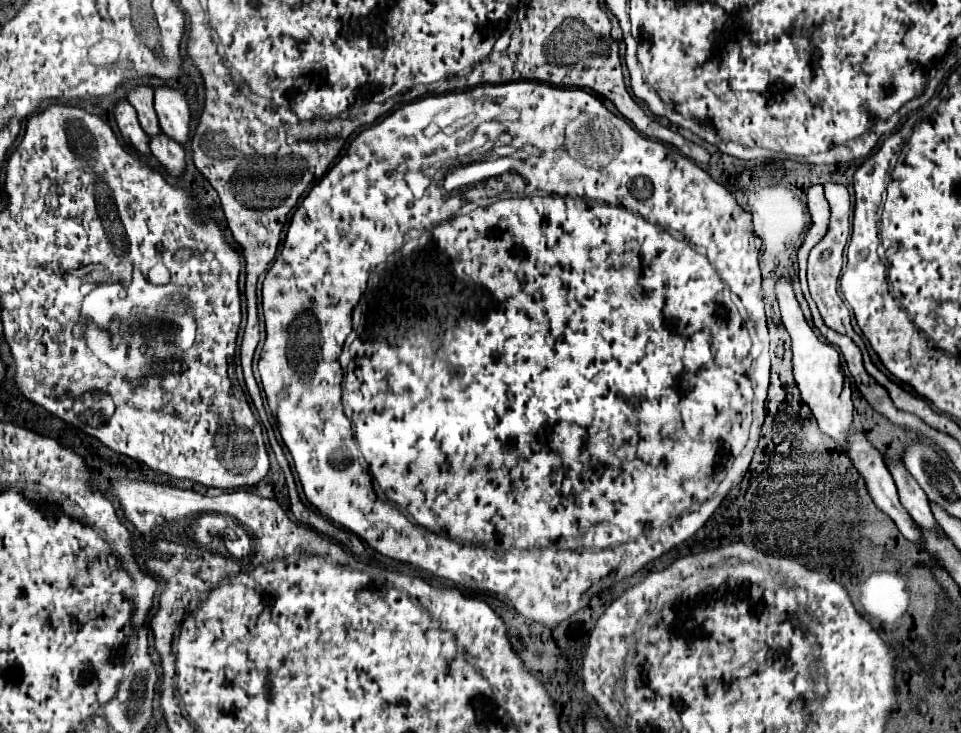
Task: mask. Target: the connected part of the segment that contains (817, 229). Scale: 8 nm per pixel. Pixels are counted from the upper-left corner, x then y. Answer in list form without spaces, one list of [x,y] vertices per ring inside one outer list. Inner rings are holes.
[[[820,184],[810,186],[810,188],[806,190],[806,206],[808,206],[812,224],[810,224],[810,228],[806,230],[804,242],[802,242],[802,246],[800,246],[800,250],[798,250],[798,264],[800,264],[800,266],[806,264],[808,252],[820,242],[820,238],[826,234],[826,228],[828,228],[830,208],[828,208],[828,202],[826,202],[826,198],[824,198],[824,188],[822,188]]]

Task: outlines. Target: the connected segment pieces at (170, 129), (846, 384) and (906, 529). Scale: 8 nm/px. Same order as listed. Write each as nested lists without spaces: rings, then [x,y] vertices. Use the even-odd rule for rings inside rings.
[[[168,86],[154,88],[154,110],[164,134],[184,144],[188,138],[188,122],[190,122],[190,110],[184,94]]]
[[[778,278],[776,282],[776,298],[780,304],[780,314],[782,314],[782,324],[788,330],[792,338],[792,364],[794,364],[794,380],[800,388],[802,400],[810,406],[814,418],[818,420],[818,426],[824,434],[828,434],[836,444],[838,450],[848,454],[850,446],[850,432],[852,432],[852,420],[854,420],[854,404],[852,404],[852,388],[850,388],[850,378],[844,374],[842,364],[840,364],[840,354],[836,348],[830,344],[822,342],[812,328],[808,326],[800,304],[794,296],[794,288],[788,278]]]
[[[852,432],[852,440],[854,440],[854,442],[852,442],[852,458],[850,458],[850,460],[852,460],[852,464],[858,468],[858,472],[864,476],[866,488],[868,488],[868,492],[870,492],[874,504],[876,504],[884,514],[888,514],[888,516],[894,520],[894,524],[898,526],[898,530],[902,532],[902,536],[904,536],[906,540],[910,540],[912,544],[916,544],[918,548],[924,550],[924,538],[922,538],[922,534],[920,534],[920,528],[916,526],[916,522],[914,522],[912,516],[908,514],[908,510],[900,504],[894,478],[892,478],[892,474],[888,472],[888,468],[886,468],[886,464],[884,464],[884,458],[880,456],[880,452],[878,452],[876,448],[870,446],[870,442],[864,438],[864,434]]]

